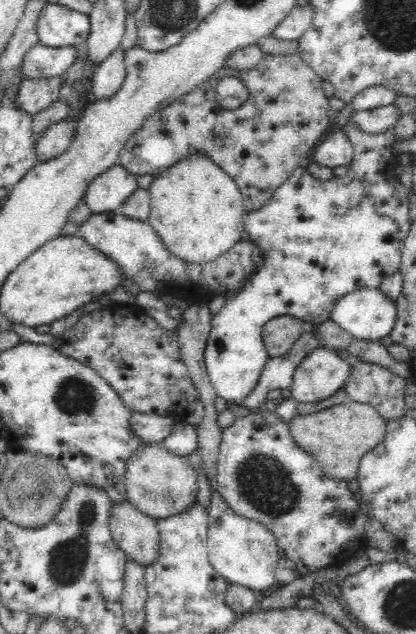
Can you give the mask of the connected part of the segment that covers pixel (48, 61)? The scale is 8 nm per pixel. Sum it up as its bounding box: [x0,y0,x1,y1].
[20,43,83,80]

